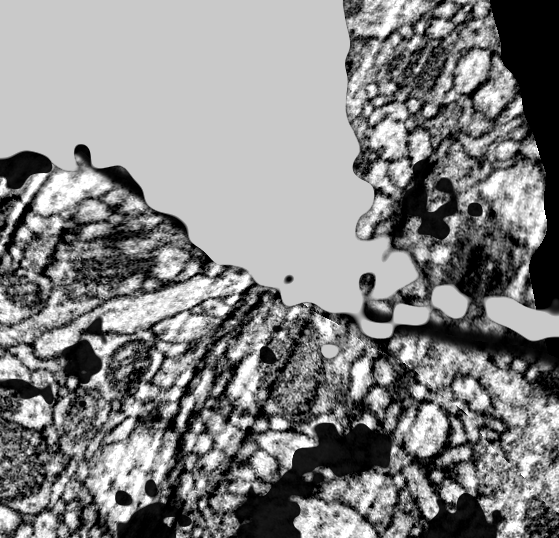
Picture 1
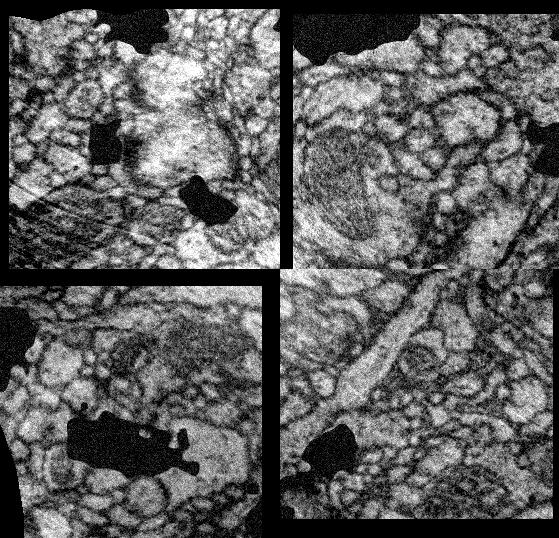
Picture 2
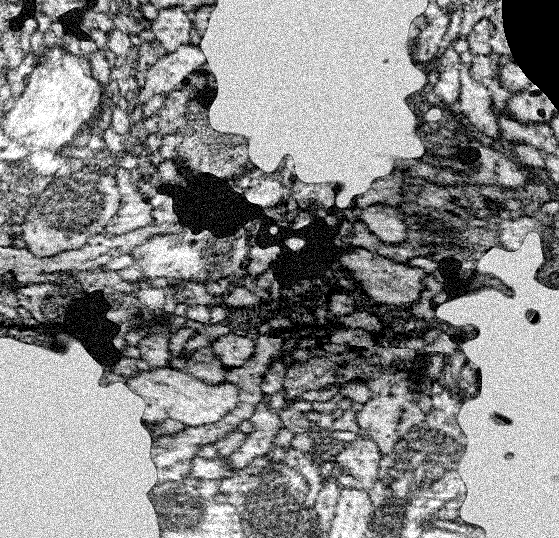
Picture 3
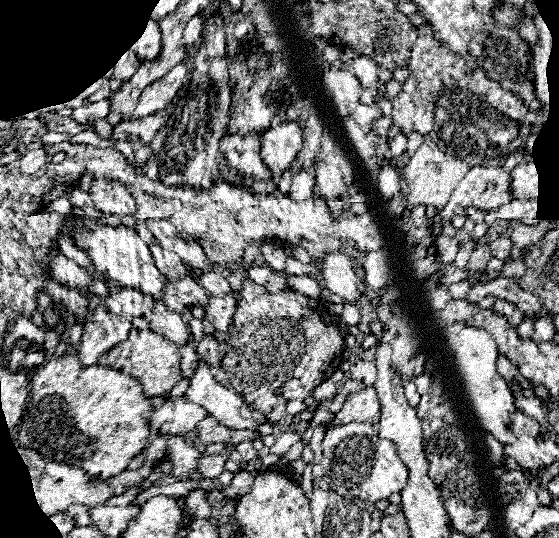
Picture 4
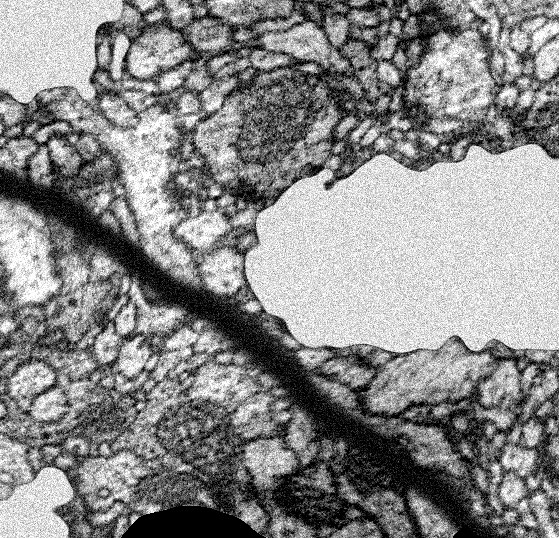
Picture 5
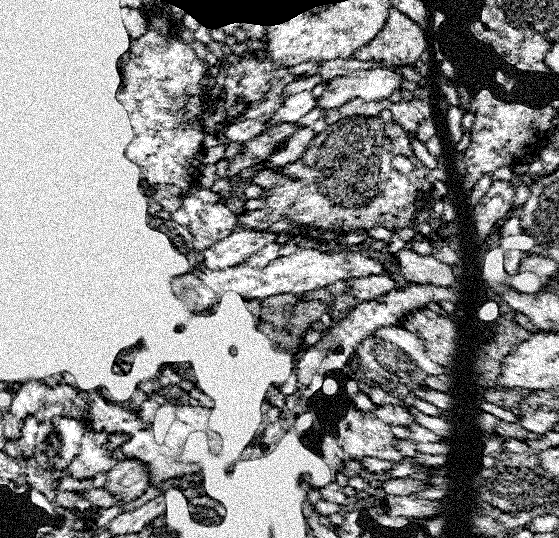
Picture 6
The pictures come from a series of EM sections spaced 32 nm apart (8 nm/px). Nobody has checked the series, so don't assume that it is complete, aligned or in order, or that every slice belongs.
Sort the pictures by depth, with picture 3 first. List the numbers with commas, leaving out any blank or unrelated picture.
3, 4, 5, 1, 2, 6

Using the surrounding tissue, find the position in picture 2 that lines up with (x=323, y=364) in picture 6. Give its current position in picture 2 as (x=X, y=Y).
(x=366, y=377)

